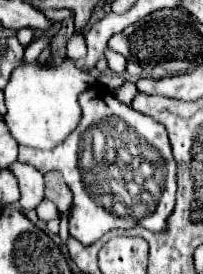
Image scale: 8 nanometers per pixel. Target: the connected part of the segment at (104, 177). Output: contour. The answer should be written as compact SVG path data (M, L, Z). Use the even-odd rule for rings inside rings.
M96 84L96 86L90 86L88 90L84 90L84 92L80 94L78 102L80 102L80 106L82 106L82 120L80 120L78 128L76 128L60 146L56 146L54 150L32 150L32 148L24 148L24 146L22 146L22 148L20 148L20 154L18 154L18 162L24 162L24 164L34 166L34 168L40 170L42 174L52 172L52 170L56 170L56 172L62 174L66 186L68 186L68 188L72 190L72 194L74 194L74 206L72 206L72 210L70 210L70 234L72 234L78 242L82 242L84 246L94 244L94 242L100 240L108 230L114 230L114 228L134 228L136 224L142 226L142 228L148 228L148 230L152 230L152 232L162 232L162 230L166 228L166 218L168 218L168 216L172 214L172 210L174 210L174 194L176 194L176 162L174 162L174 158L172 158L172 150L170 150L170 142L168 142L168 134L166 134L164 126L162 126L160 122L156 122L156 120L152 120L152 118L148 118L148 116L132 110L130 106L118 102L110 90L106 90L106 88L98 86L98 84ZM82 136L88 136L88 138L92 140L92 152L82 154Z

